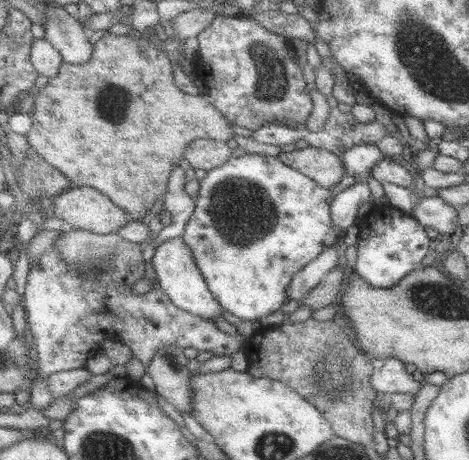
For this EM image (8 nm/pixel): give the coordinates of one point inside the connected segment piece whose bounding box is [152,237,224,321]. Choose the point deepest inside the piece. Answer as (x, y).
(179, 273)

